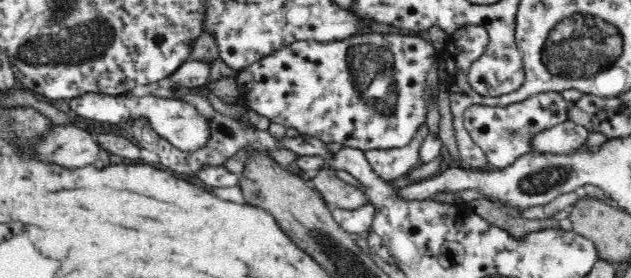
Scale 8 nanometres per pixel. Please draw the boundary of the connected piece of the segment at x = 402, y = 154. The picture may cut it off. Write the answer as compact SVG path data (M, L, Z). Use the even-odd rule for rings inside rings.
M425 122L417 130L417 136L405 148L373 150L373 152L365 152L365 156L371 164L371 168L375 170L375 174L379 174L385 182L395 182L395 180L407 178L409 172L421 164L419 150L427 136L429 136L429 130L427 130L427 122Z

